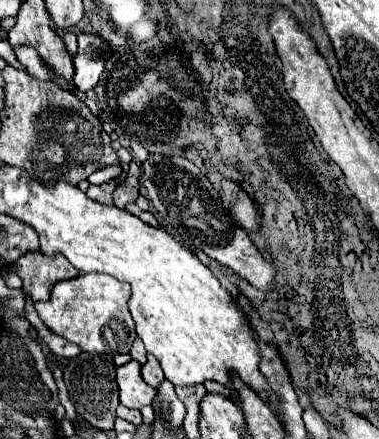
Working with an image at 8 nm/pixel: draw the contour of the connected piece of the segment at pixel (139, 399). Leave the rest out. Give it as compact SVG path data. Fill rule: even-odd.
M129 361L127 365L117 367L117 385L121 405L129 409L141 409L143 405L151 405L157 393L141 379L141 365L137 361Z

